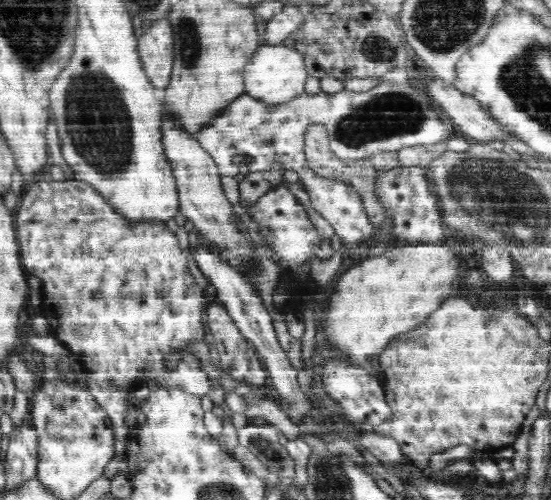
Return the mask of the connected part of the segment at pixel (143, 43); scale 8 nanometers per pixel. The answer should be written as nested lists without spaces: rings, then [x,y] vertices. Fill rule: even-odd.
[[[167,18],[154,21],[138,39],[138,52],[153,86],[168,88],[174,66],[174,37]]]

